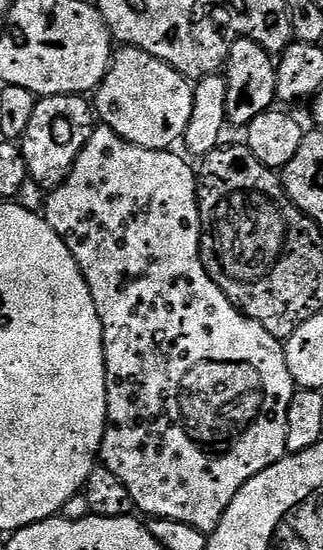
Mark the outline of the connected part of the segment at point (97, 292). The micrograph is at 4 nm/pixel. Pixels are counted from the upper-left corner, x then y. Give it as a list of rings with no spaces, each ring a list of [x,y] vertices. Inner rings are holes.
[[[104,126],[94,127],[91,138],[85,143],[85,148],[79,154],[79,158],[75,162],[75,166],[71,170],[71,174],[61,183],[58,188],[52,189],[46,195],[43,215],[45,221],[59,234],[59,238],[63,238],[63,242],[71,250],[71,254],[75,258],[75,262],[79,266],[79,270],[83,274],[83,278],[87,282],[87,286],[91,290],[91,298],[95,302],[95,306],[101,315],[101,325],[103,326],[103,342],[105,343],[105,369],[107,370],[107,426],[105,427],[105,437],[101,443],[100,463],[111,470],[111,474],[121,479],[127,486],[127,490],[131,490],[131,498],[135,498],[137,508],[146,512],[146,517],[152,518],[171,518],[175,522],[187,522],[187,526],[195,526],[199,531],[211,534],[219,526],[219,522],[223,518],[223,514],[231,502],[235,498],[235,494],[239,494],[239,490],[243,490],[243,486],[247,482],[251,482],[251,478],[255,478],[255,474],[259,474],[263,470],[267,470],[267,466],[271,466],[275,462],[279,462],[289,452],[287,446],[287,410],[291,410],[291,398],[295,391],[295,385],[291,378],[291,370],[287,370],[287,358],[285,357],[285,346],[282,341],[274,338],[267,330],[263,330],[263,326],[259,326],[259,322],[255,322],[250,316],[245,316],[236,306],[227,298],[227,294],[223,294],[223,290],[219,290],[219,286],[207,274],[207,270],[201,261],[201,211],[199,210],[199,202],[197,201],[197,178],[198,173],[188,164],[190,161],[184,155],[176,156],[173,150],[147,150],[143,146],[135,146],[128,144],[123,138],[119,138],[119,134],[115,134],[115,130]]]

